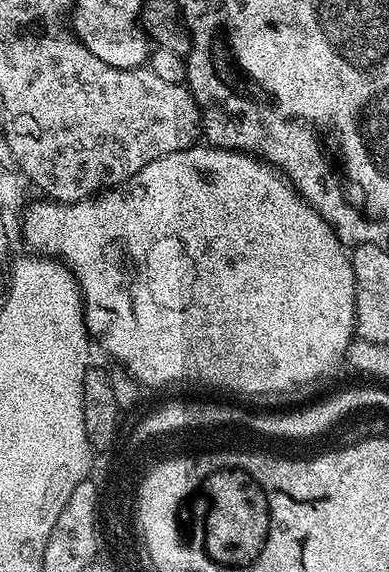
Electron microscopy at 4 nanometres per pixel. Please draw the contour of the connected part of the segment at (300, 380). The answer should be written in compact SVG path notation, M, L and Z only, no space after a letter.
M197 144L179 150L170 152L166 156L158 156L158 160L150 160L142 172L130 176L121 186L114 186L111 190L105 190L95 197L83 198L81 202L53 202L51 200L40 200L32 207L25 209L24 214L24 238L28 241L27 248L32 252L39 252L41 255L51 259L57 259L64 263L71 271L80 286L80 295L84 297L84 323L88 329L89 335L93 339L100 338L100 346L116 361L117 367L127 370L131 378L136 379L141 387L148 386L168 386L171 382L201 382L204 386L217 386L220 390L233 390L236 394L280 394L283 390L292 390L295 386L304 386L307 382L312 382L315 378L320 378L327 372L331 366L336 366L347 355L348 348L354 342L355 327L355 273L352 270L352 259L349 251L346 249L339 236L332 230L332 225L326 221L312 207L305 198L296 193L295 186L276 169L275 166L251 155L241 154L238 150L219 150L217 146L207 144Z

